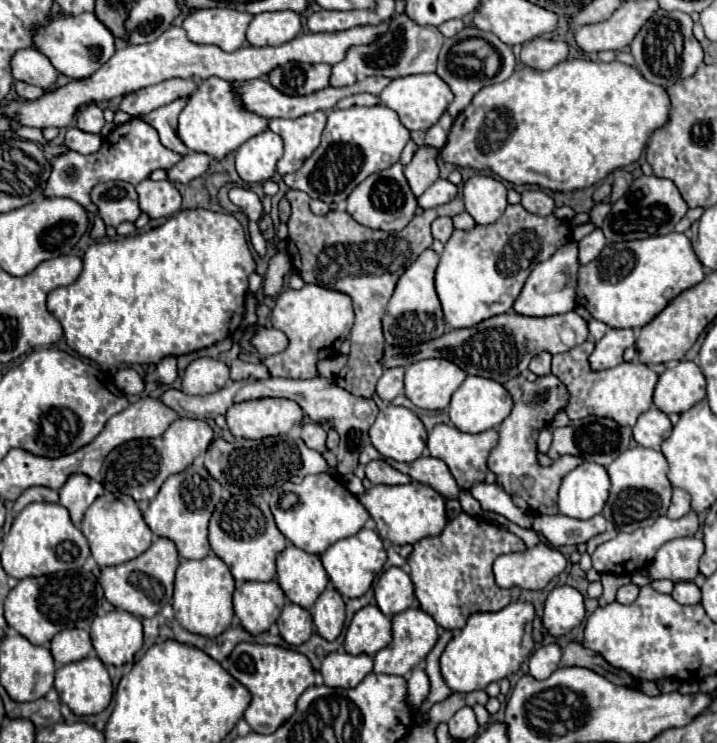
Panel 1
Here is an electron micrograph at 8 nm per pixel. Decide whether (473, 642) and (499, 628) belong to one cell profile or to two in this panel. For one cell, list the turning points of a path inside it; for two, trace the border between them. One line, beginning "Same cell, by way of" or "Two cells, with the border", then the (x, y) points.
Same cell, by way of (487, 633), (498, 633)

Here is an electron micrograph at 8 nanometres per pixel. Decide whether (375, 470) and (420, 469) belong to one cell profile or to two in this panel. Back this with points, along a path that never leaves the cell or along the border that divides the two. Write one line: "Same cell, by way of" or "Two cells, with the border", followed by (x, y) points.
Two cells, with the border (388, 461), (400, 473), (409, 475), (413, 482)

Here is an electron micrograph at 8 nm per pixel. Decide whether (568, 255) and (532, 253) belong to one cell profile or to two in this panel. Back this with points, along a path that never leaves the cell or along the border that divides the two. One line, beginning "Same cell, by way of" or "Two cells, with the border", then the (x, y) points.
Two cells, with the border (521, 291), (534, 267), (538, 263), (550, 259), (554, 253), (557, 253), (558, 249), (562, 248), (562, 245), (573, 239)

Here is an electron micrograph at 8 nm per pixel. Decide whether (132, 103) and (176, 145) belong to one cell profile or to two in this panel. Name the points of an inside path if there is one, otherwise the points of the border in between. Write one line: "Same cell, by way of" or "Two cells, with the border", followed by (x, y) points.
Two cells, with the border (139, 118), (139, 116), (150, 114), (154, 109), (166, 106), (178, 97), (189, 96)

